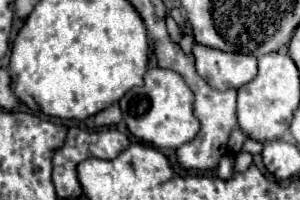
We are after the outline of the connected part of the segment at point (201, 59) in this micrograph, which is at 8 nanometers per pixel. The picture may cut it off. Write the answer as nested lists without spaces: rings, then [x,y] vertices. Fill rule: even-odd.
[[[194,43],[192,51],[196,57],[198,75],[218,91],[226,91],[230,87],[240,89],[242,85],[250,83],[258,73],[256,59],[252,55],[224,53],[198,43]]]

